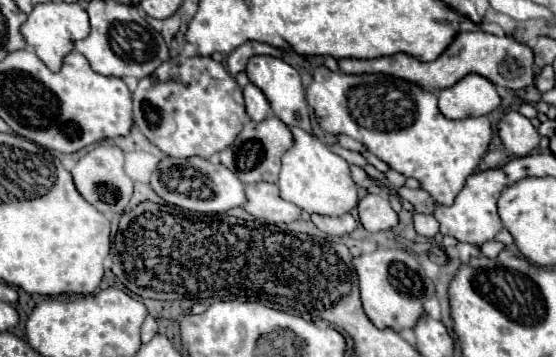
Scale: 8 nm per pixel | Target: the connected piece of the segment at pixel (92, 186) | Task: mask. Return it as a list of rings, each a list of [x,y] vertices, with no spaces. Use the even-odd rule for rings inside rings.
[[[98,145],[90,149],[72,169],[78,193],[100,213],[124,213],[132,197],[132,179],[124,173],[124,153],[112,145]]]

